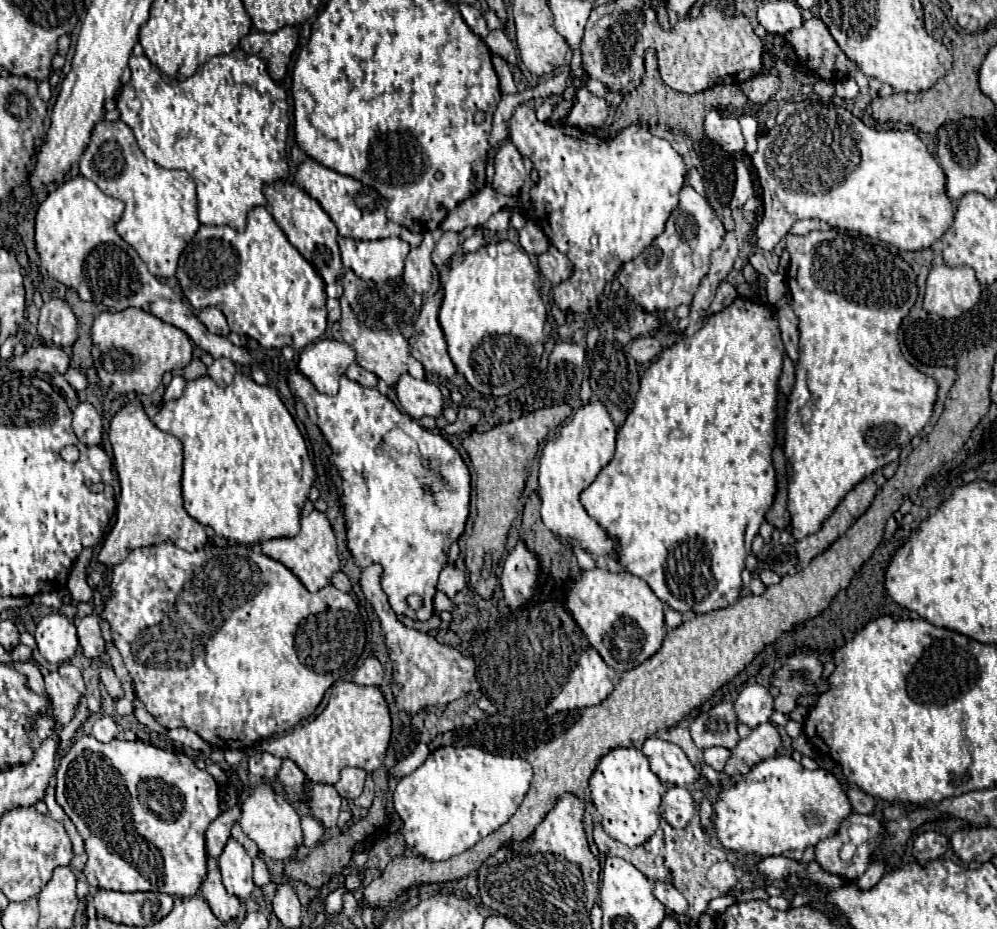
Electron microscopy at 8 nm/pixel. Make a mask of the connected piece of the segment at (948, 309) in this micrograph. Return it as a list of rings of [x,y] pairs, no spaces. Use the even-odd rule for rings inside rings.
[[[935,266],[927,278],[923,308],[941,318],[959,318],[969,312],[981,296],[981,286],[969,266]]]

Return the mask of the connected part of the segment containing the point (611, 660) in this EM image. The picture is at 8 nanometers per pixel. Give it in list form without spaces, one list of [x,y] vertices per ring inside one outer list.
[[[595,568],[581,572],[581,578],[569,588],[569,612],[587,636],[589,644],[601,654],[607,666],[617,674],[633,670],[651,658],[667,634],[663,620],[663,602],[653,594],[645,580],[627,570]]]

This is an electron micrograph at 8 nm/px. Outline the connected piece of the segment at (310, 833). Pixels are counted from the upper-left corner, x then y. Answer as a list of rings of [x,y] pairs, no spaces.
[[[309,816],[301,818],[301,828],[303,828],[303,846],[317,844],[321,840],[321,836],[325,834],[325,830],[327,830],[319,820],[309,818]]]

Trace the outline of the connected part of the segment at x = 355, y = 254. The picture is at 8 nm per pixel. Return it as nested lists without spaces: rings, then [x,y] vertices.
[[[339,238],[343,266],[353,270],[361,280],[389,280],[403,274],[403,262],[411,250],[409,242],[401,238],[381,240],[353,240]]]

